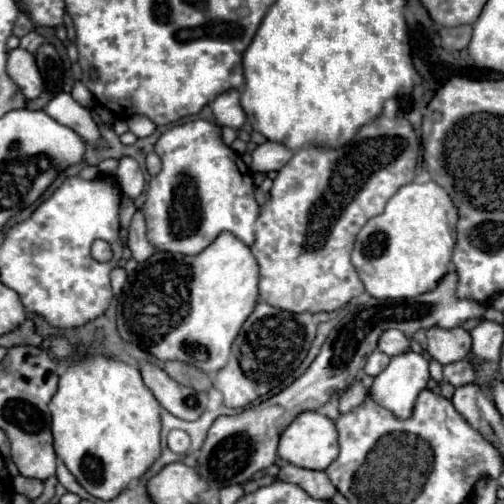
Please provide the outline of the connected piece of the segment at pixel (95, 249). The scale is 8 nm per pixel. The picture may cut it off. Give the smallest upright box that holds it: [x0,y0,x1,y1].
[91,240,113,262]

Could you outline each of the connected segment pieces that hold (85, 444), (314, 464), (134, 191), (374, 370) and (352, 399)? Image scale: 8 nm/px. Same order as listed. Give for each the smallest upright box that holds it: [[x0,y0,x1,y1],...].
[[48,356,160,500],[278,412,338,470],[116,156,146,200],[364,350,390,376],[340,382,366,414]]

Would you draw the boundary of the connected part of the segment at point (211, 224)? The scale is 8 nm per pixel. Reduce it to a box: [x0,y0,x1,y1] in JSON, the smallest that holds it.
[142,120,260,256]

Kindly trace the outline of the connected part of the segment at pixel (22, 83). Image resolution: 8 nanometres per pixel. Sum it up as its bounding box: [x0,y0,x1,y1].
[6,48,42,98]

